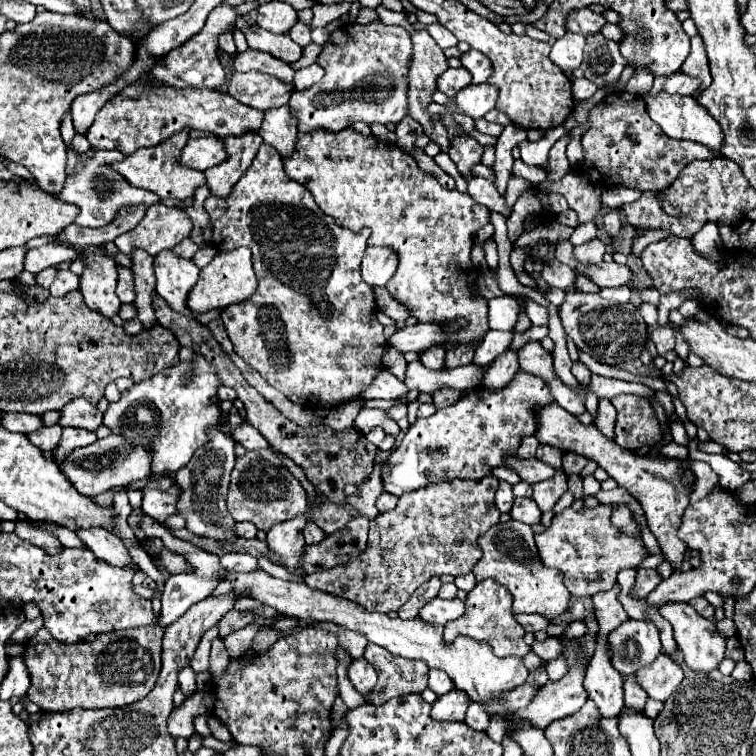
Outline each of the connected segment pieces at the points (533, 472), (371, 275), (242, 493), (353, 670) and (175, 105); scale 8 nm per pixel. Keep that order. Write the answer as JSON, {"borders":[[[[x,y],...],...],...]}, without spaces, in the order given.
{"borders":[[[[511,457],[509,461],[505,461],[505,465],[513,467],[519,473],[519,477],[523,481],[527,481],[527,483],[545,481],[545,479],[551,479],[555,475],[555,469],[551,465],[539,461],[539,459],[535,459],[535,461],[521,461],[517,457]]],[[[367,247],[363,255],[361,273],[369,285],[383,287],[395,275],[397,265],[399,257],[391,247]]],[[[267,447],[257,451],[245,451],[243,457],[237,457],[227,493],[227,509],[235,521],[251,521],[257,529],[269,531],[273,525],[305,513],[307,495],[301,483],[283,465],[281,457]]],[[[363,657],[361,659],[353,659],[351,665],[349,665],[349,671],[347,671],[347,677],[349,681],[355,685],[355,689],[365,697],[373,685],[377,683],[377,673],[373,669],[373,665],[369,665]]],[[[149,73],[127,85],[95,115],[95,127],[89,131],[89,141],[95,149],[115,149],[123,155],[131,155],[141,147],[153,147],[169,139],[173,133],[179,133],[183,125],[191,125],[191,129],[211,131],[221,139],[227,135],[241,135],[245,131],[259,131],[261,127],[263,111],[241,105],[227,93],[209,89],[173,89],[147,77]]]]}

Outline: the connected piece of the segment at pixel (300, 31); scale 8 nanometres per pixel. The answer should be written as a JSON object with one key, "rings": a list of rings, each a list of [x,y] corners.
{"rings":[[[297,23],[297,25],[289,31],[289,37],[291,37],[295,43],[299,43],[301,47],[305,47],[305,45],[311,43],[311,29],[309,29],[307,25],[303,25],[303,23]]]}

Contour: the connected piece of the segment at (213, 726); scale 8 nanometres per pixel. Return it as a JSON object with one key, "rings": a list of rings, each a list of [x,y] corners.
{"rings":[[[209,717],[209,729],[211,729],[211,735],[215,737],[215,739],[219,739],[219,741],[231,741],[233,737],[231,737],[231,733],[225,729],[225,725],[221,725],[221,721],[217,721],[217,719],[211,719]]]}

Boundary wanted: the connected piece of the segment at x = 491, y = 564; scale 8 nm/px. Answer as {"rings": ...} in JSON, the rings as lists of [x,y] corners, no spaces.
{"rings":[[[519,521],[499,523],[481,537],[479,545],[483,549],[483,559],[477,563],[477,569],[473,569],[477,581],[493,577],[495,581],[501,581],[501,585],[507,585],[515,601],[515,613],[537,613],[547,621],[553,621],[569,609],[571,593],[563,583],[563,573],[541,563],[529,525]]]}

